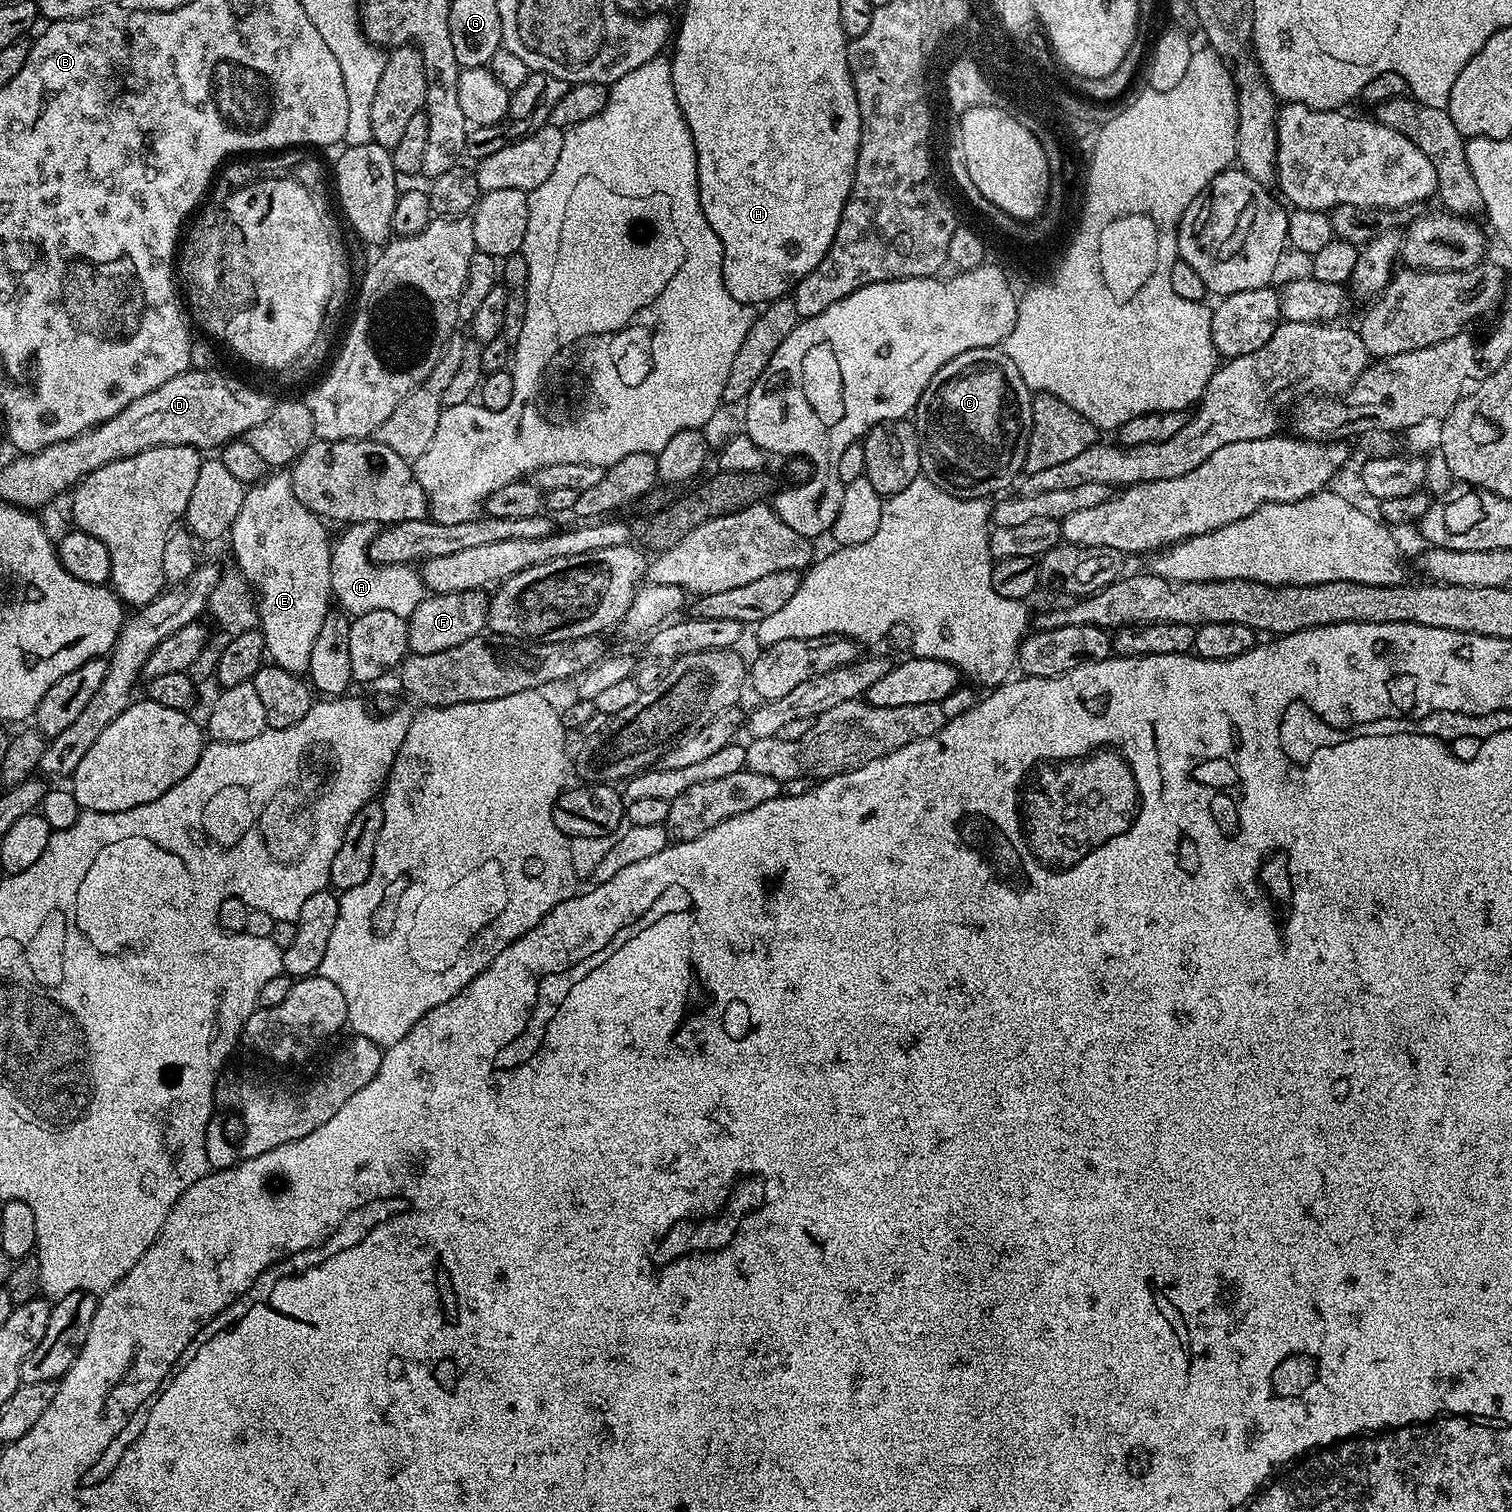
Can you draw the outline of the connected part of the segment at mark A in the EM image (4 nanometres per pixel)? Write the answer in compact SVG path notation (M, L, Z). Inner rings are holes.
M349 523L343 530L345 532L340 541L335 541L330 558L330 582L335 603L352 618L372 610L390 610L405 618L412 616L426 595L423 575L407 564L378 564L372 559L369 552L378 533L375 523Z

